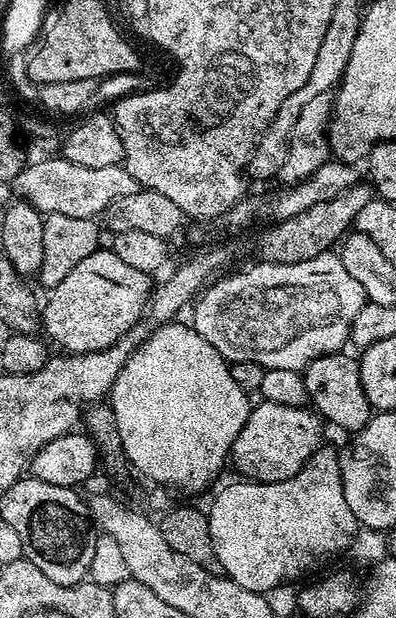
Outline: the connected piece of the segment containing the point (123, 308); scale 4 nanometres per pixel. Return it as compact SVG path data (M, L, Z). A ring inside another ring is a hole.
M99 247L88 259L83 259L77 267L72 267L72 271L54 289L49 290L44 304L40 309L40 325L45 336L49 338L55 346L59 345L59 350L66 353L91 353L112 347L133 327L143 320L147 312L152 294L151 274L144 271L136 271L136 267L131 267L129 263L120 260L120 255L114 253L113 248Z

